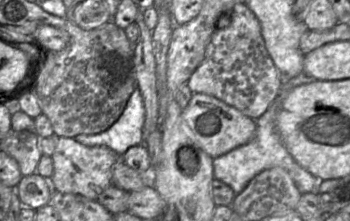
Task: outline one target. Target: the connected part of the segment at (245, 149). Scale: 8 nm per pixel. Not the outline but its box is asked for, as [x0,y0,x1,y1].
[213,72,320,195]

